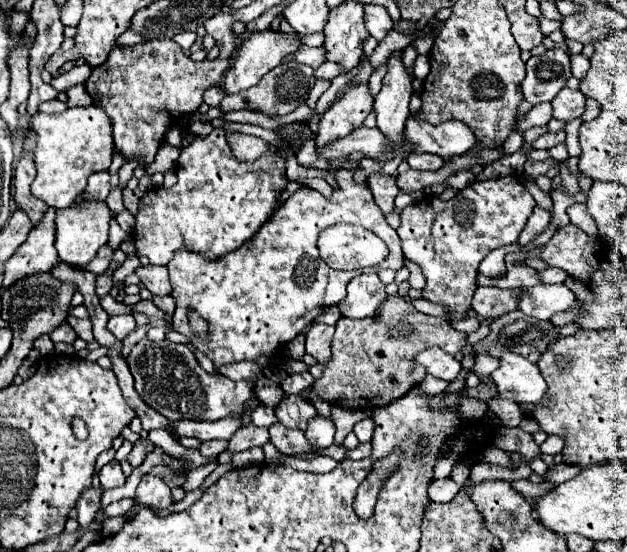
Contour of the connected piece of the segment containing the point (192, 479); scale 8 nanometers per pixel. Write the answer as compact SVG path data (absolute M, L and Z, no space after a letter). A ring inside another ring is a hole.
M208 464L208 466L200 466L196 470L190 470L186 476L186 482L184 482L184 490L188 492L188 490L198 488L214 470L216 470L216 464Z

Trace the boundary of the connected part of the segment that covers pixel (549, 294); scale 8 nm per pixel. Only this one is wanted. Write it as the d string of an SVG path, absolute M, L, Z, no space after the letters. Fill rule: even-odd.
M564 284L532 286L524 288L518 308L532 318L550 320L554 314L568 310L576 302L576 296Z

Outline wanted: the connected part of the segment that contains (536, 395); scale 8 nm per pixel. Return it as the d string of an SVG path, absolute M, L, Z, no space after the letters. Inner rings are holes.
M512 352L500 358L500 368L492 372L492 380L498 390L498 400L538 404L546 396L546 380L538 366Z

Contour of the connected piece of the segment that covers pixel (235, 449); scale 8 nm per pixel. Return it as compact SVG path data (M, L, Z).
M248 424L244 428L238 428L238 432L234 432L234 436L228 442L226 452L230 454L238 454L238 452L246 452L250 448L256 446L264 446L268 440L268 428L258 428L254 424Z

